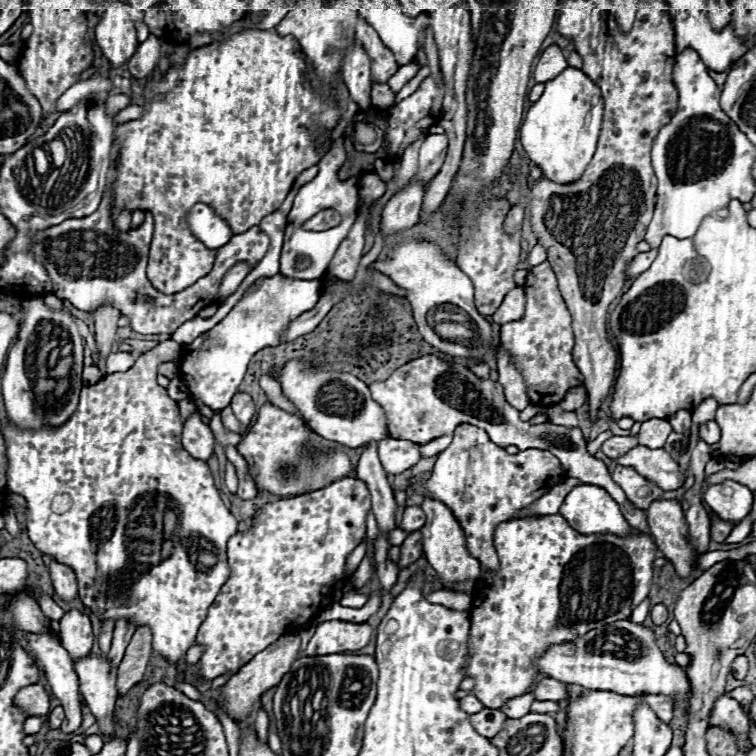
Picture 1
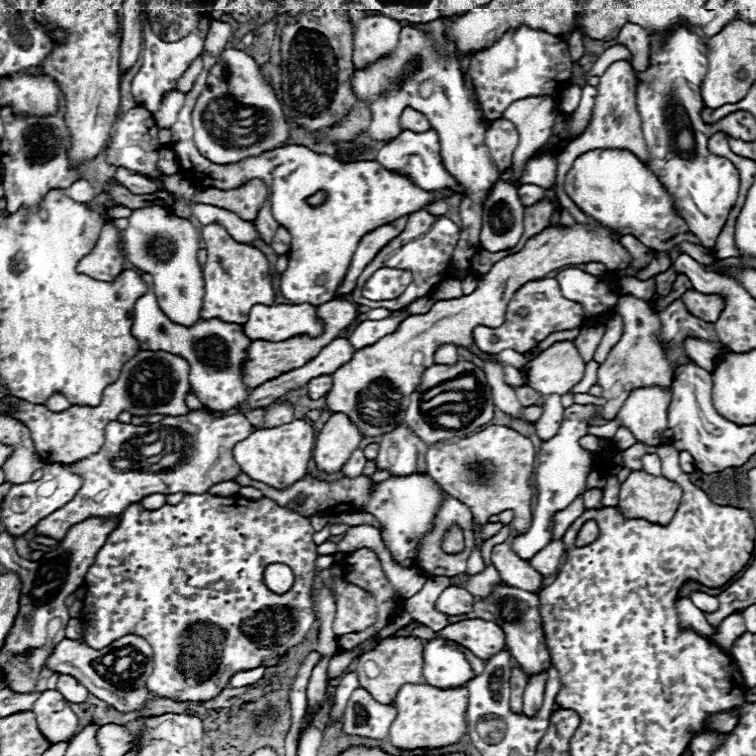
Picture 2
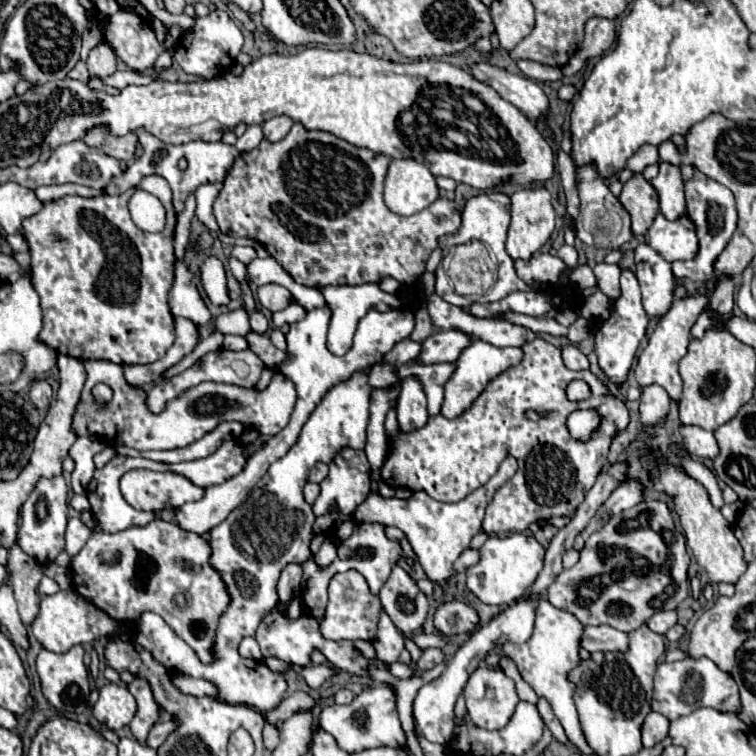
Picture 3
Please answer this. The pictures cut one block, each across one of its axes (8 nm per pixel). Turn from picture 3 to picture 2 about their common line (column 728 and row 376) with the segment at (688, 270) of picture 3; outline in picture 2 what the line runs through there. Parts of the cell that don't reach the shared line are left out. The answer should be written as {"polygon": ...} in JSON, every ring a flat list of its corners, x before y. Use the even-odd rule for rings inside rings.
{"polygon":[[144,274,144,282,148,284,148,294,142,296,142,302,134,306,134,324,132,336,138,340,142,350,164,350,170,354,178,354,190,362,190,386,192,392,212,410,230,410,242,406,248,398,248,390,242,384,240,368,244,360,244,352,250,346,250,338,244,334,242,324,214,320,198,320,192,326,182,326,172,322,158,306,156,296,152,294,152,276]]}

